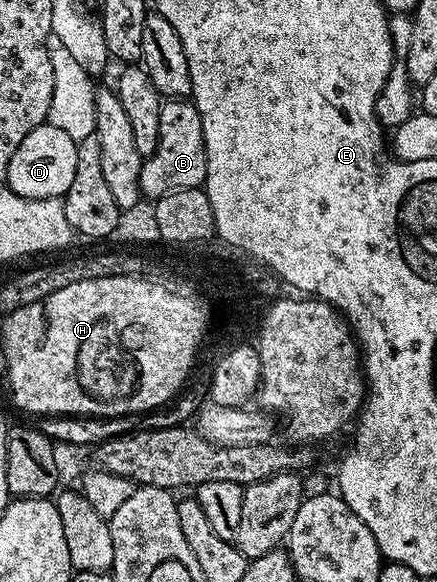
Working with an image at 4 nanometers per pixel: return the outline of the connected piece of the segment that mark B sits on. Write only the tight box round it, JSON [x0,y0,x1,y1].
[140,97,208,199]

